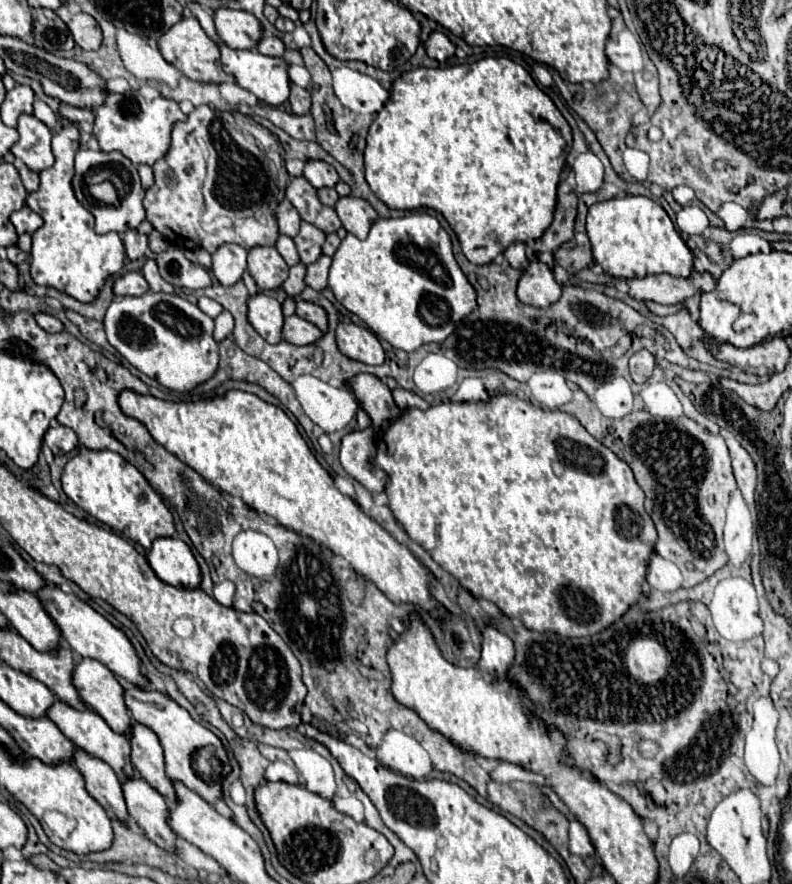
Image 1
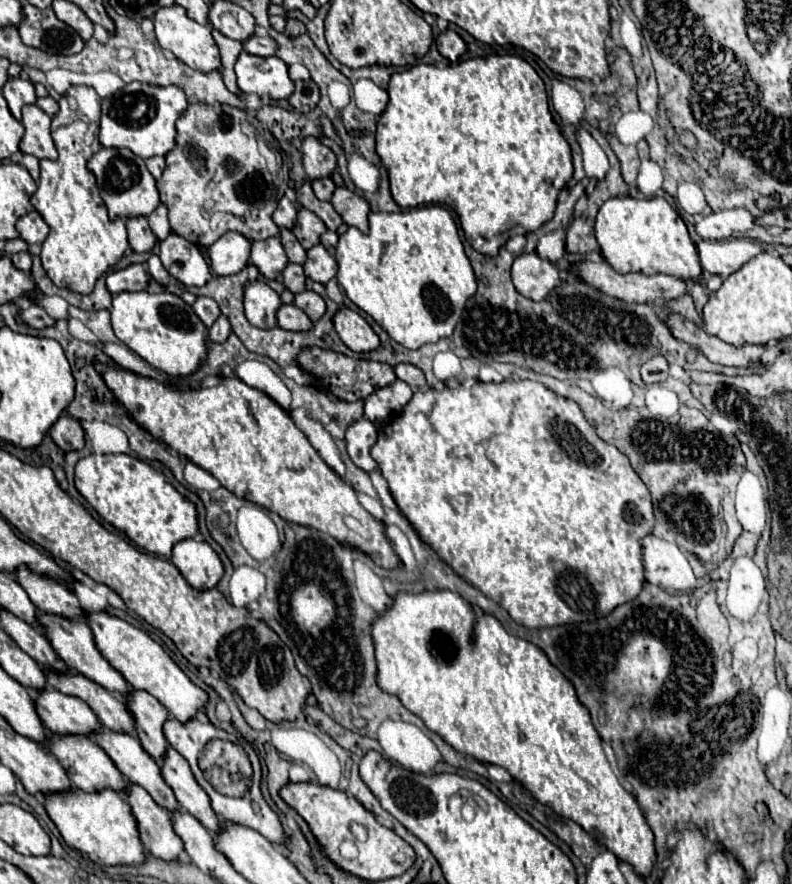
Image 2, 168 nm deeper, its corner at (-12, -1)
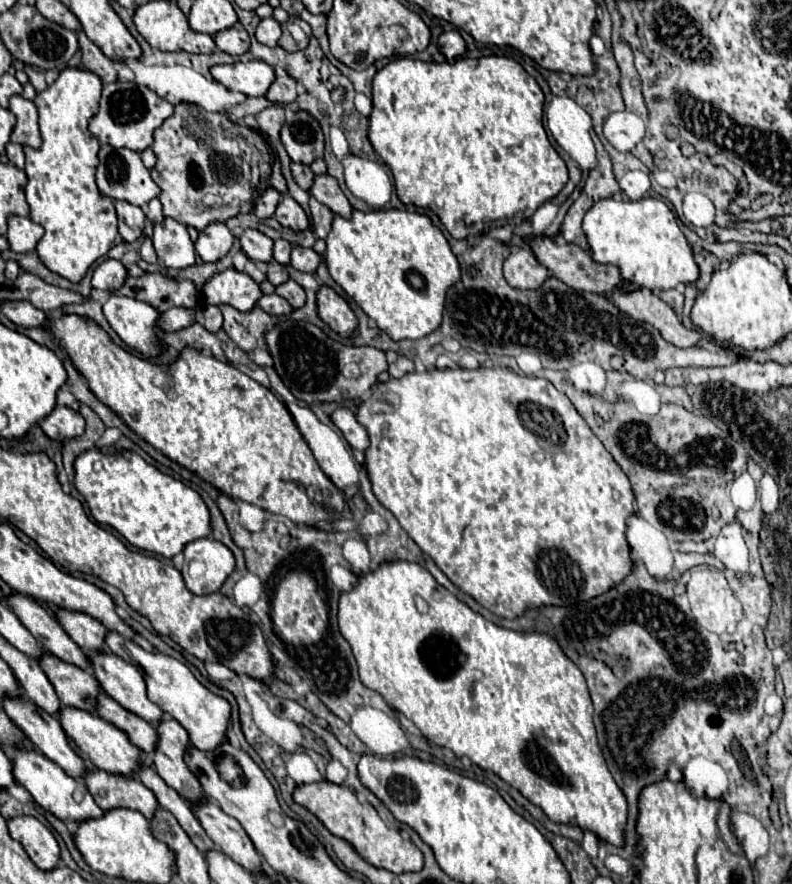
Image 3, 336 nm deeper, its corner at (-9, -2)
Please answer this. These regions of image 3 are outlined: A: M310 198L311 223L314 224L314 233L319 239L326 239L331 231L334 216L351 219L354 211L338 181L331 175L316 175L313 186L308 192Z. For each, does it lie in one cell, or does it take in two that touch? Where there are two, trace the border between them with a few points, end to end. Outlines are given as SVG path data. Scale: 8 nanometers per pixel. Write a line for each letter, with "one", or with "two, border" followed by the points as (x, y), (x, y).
A: two, border (310, 196), (314, 196), (334, 215)

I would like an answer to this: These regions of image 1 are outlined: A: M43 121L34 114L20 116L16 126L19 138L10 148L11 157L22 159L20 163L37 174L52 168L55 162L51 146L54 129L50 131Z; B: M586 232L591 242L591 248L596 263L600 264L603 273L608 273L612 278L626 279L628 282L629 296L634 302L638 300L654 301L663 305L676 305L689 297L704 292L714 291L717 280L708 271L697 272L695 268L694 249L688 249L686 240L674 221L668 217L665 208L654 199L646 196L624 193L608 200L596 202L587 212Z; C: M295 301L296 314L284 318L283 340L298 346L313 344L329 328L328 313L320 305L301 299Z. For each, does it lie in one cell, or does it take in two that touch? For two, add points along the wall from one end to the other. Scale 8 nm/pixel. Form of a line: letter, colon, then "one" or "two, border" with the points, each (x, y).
A: one
B: two, border (695, 271), (686, 277), (676, 276), (669, 272), (660, 272), (627, 280)
C: two, border (295, 314), (309, 320), (323, 333)

